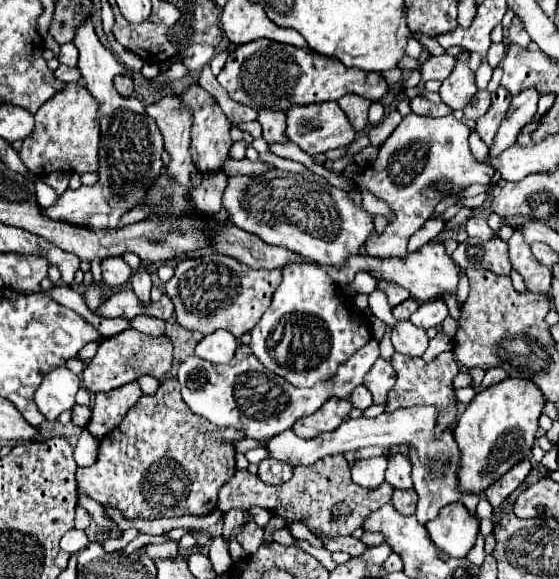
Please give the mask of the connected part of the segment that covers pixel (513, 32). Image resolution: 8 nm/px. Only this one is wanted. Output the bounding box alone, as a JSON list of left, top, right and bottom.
[508,18,532,48]

